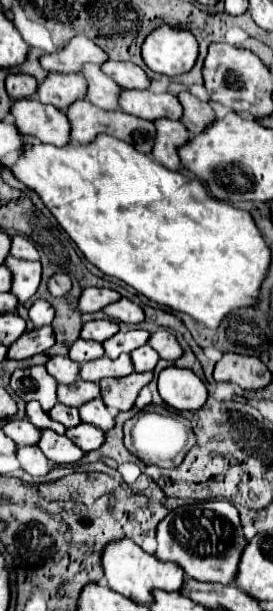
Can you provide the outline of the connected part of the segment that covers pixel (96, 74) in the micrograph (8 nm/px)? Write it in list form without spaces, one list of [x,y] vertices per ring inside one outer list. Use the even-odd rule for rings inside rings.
[[[85,64],[83,68],[83,76],[89,82],[89,92],[87,92],[87,100],[95,106],[99,106],[101,110],[121,110],[119,108],[119,92],[121,86],[115,84],[101,68],[97,68],[95,64]]]

